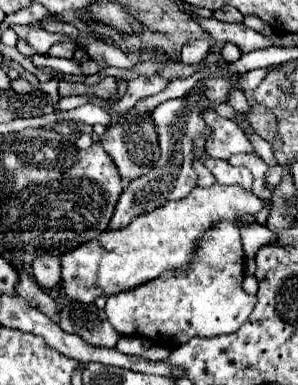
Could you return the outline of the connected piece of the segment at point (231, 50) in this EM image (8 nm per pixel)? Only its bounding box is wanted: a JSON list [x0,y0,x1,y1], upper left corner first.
[221,42,242,63]

